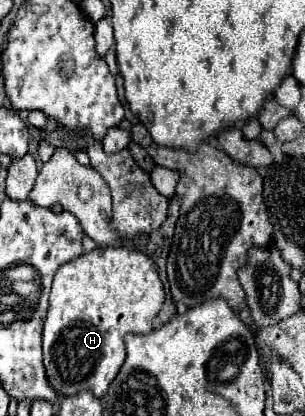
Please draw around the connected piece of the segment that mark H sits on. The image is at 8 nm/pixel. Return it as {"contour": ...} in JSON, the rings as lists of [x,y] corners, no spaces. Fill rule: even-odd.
{"contour":[[[124,246],[97,247],[56,271],[44,323],[44,367],[58,395],[90,391],[104,397],[126,359],[124,335],[146,335],[164,303],[164,289],[154,261]]]}

